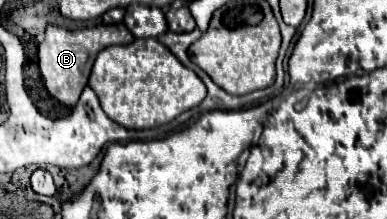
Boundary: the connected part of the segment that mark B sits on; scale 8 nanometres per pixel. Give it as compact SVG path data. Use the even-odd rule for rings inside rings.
M124 23L102 25L94 29L80 29L80 31L68 31L64 27L48 25L44 41L38 47L38 65L40 65L40 73L44 77L48 93L68 107L76 105L82 89L88 83L90 67L94 65L94 59L100 53L100 49L110 45L128 45L132 41L134 37L132 33L128 33L128 27Z

